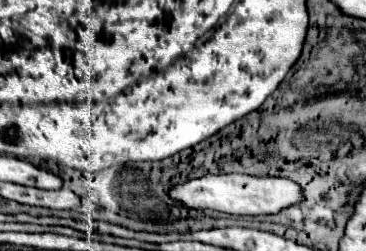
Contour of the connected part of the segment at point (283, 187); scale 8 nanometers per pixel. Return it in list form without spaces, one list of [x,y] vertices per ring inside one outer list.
[[[204,175],[180,185],[170,187],[170,197],[180,201],[188,209],[196,211],[220,211],[228,215],[268,215],[278,213],[284,207],[290,207],[302,201],[302,189],[288,179],[278,177],[252,177],[252,175]]]

